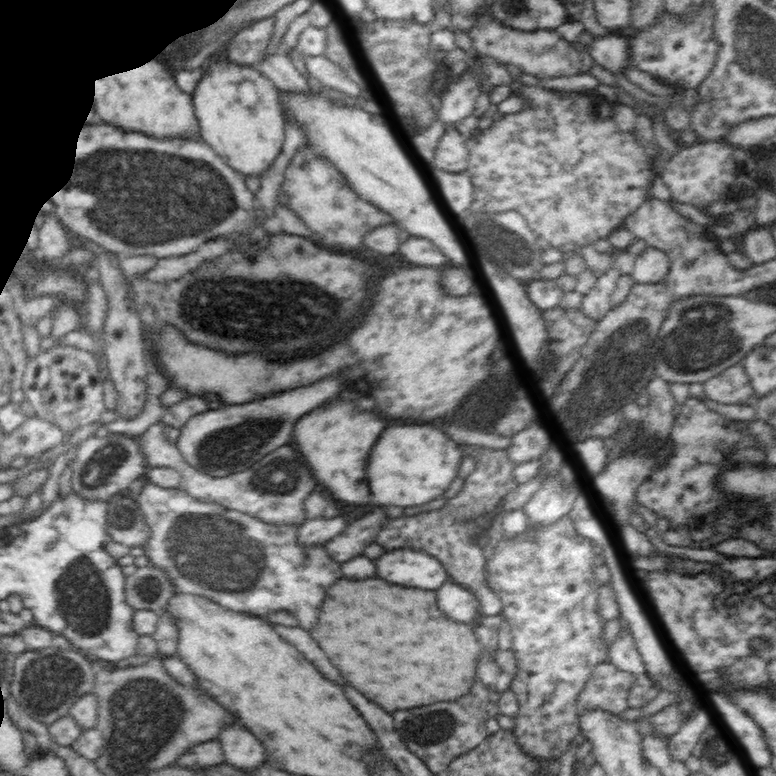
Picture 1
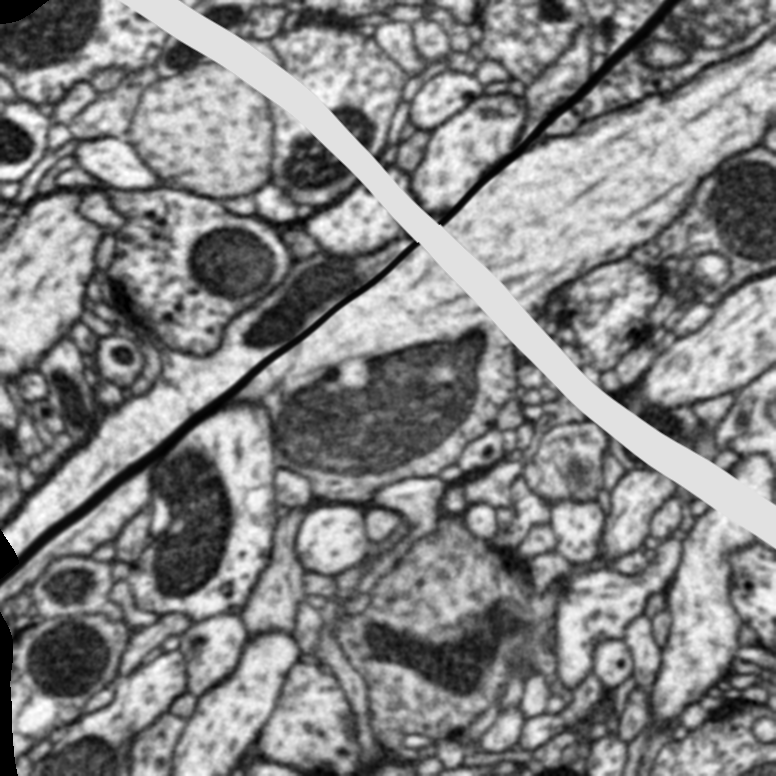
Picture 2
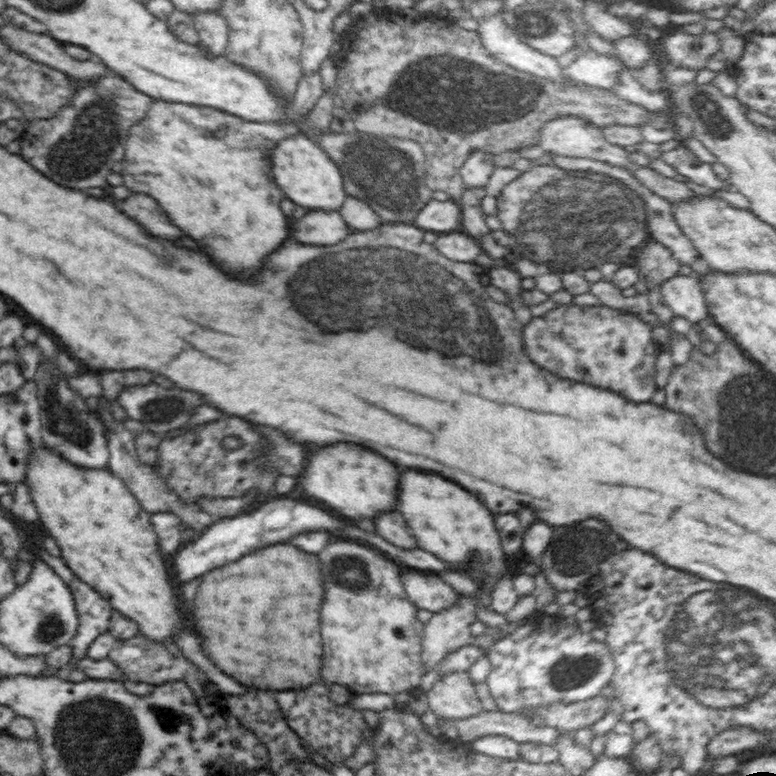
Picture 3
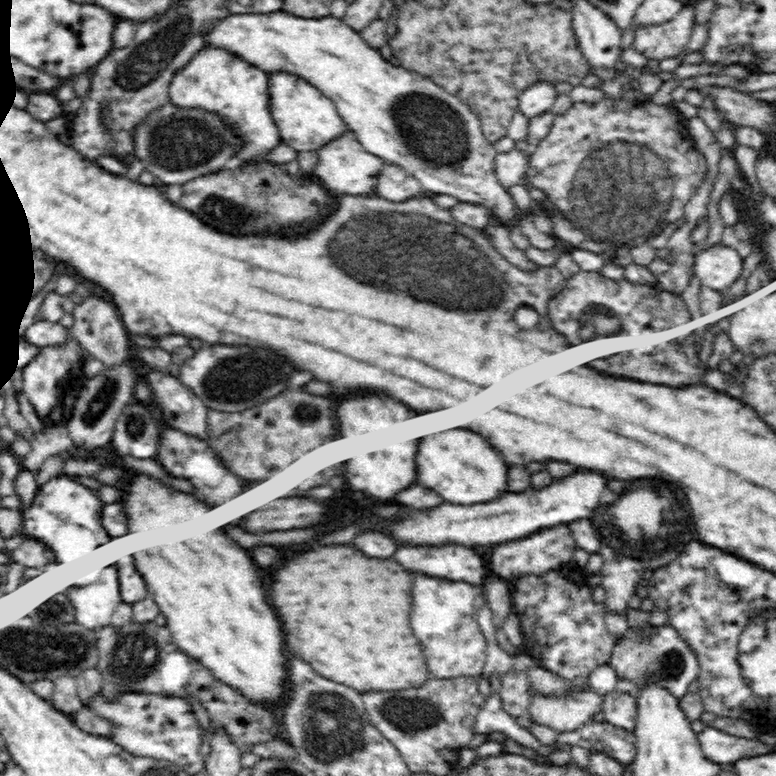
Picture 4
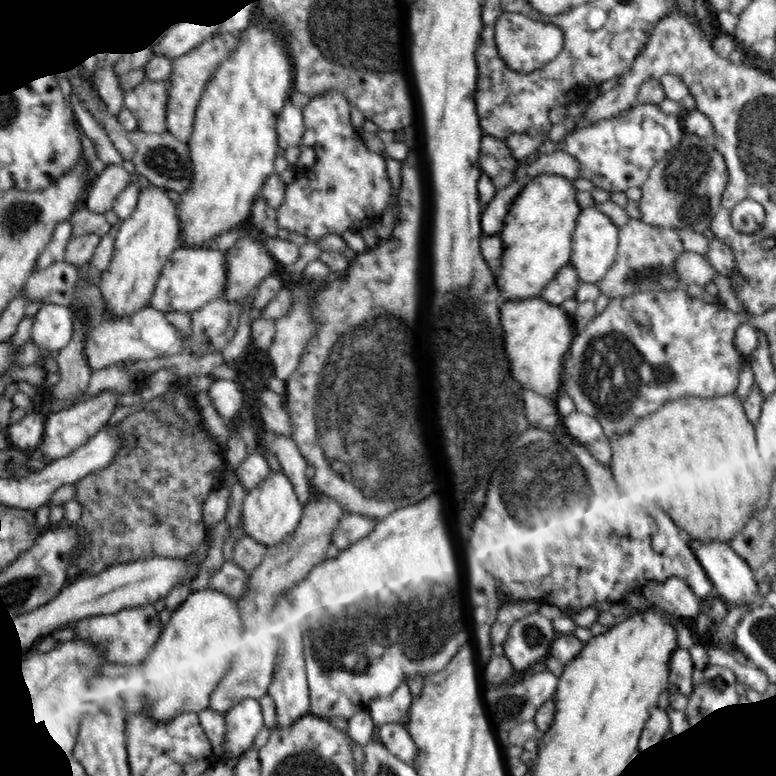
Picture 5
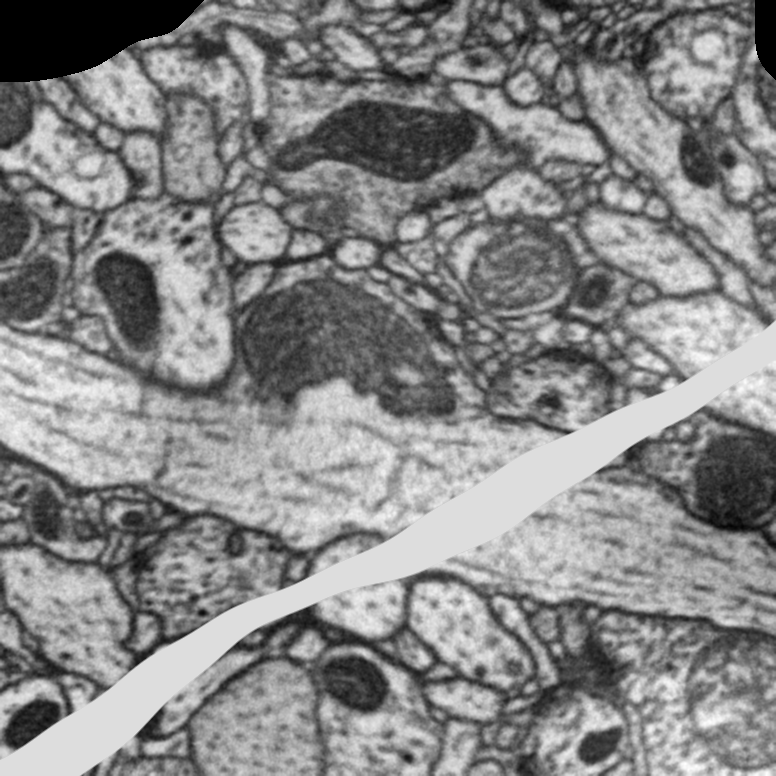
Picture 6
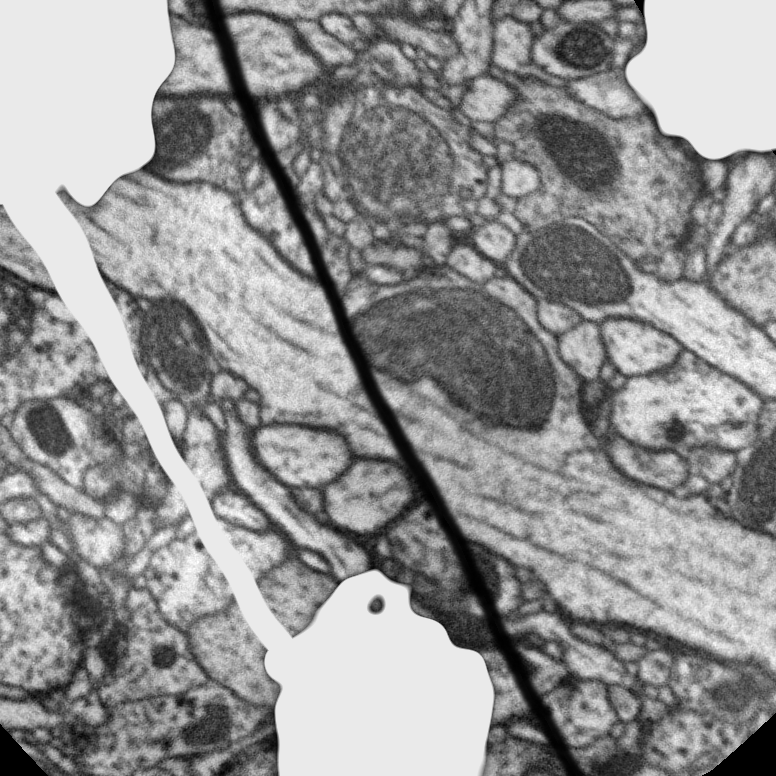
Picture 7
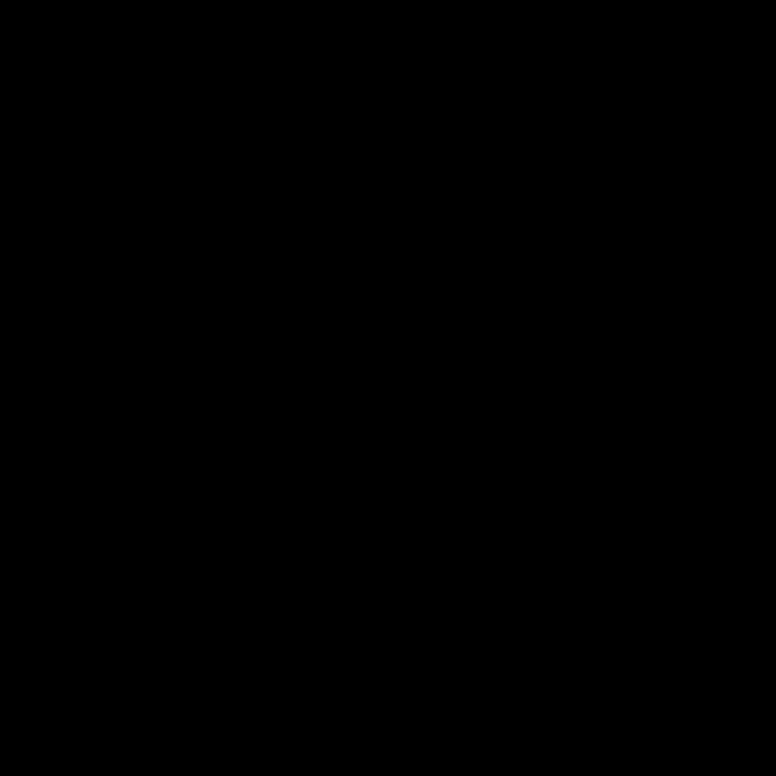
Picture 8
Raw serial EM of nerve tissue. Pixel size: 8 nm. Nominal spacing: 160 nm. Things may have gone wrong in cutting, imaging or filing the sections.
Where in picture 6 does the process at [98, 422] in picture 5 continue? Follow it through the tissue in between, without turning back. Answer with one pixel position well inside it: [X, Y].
[351, 48]

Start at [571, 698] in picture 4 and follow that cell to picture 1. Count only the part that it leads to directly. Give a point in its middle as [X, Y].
[608, 689]

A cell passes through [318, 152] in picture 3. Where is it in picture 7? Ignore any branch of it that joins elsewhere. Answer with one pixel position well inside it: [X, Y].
[634, 347]

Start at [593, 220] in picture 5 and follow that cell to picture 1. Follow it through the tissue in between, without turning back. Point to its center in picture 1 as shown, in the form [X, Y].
[411, 569]

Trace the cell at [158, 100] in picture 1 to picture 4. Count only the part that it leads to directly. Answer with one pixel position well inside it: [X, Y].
[217, 80]

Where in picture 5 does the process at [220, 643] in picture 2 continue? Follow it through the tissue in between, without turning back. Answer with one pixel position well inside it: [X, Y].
[249, 675]

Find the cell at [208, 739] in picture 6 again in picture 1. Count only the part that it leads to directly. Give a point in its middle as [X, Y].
[395, 647]

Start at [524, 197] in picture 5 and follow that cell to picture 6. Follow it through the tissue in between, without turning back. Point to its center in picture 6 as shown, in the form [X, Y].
[462, 629]

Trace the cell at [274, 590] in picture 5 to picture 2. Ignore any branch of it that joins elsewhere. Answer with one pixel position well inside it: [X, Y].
[274, 603]

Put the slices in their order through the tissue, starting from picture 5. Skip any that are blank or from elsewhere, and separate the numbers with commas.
5, 2, 6, 3, 7, 4, 1

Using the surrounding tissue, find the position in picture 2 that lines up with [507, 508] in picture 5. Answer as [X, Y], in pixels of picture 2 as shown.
[232, 295]

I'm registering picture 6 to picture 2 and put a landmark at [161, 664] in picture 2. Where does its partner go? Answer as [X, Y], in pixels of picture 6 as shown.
[88, 202]

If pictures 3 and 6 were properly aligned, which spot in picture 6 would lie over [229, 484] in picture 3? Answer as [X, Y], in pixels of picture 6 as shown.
[224, 581]

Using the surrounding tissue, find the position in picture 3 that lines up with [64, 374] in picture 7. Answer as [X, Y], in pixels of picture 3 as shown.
[624, 613]

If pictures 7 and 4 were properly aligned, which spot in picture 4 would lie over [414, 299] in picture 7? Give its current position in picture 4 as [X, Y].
[501, 270]

